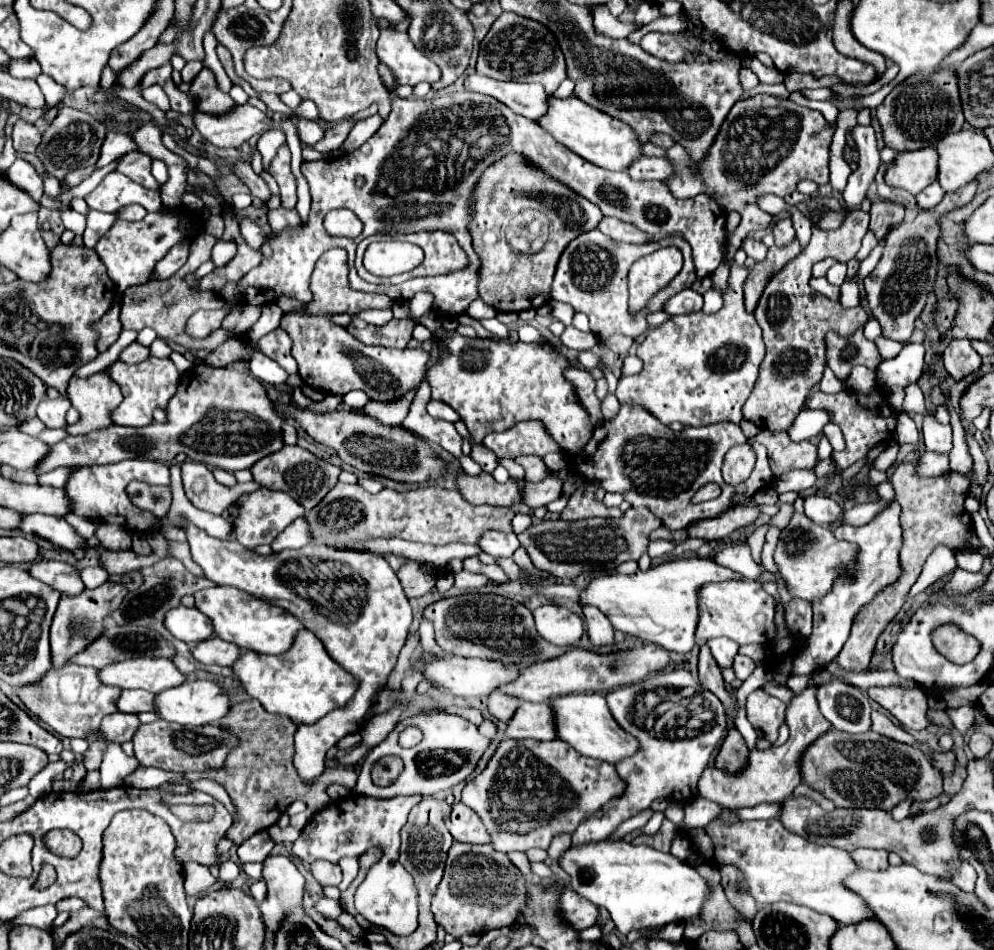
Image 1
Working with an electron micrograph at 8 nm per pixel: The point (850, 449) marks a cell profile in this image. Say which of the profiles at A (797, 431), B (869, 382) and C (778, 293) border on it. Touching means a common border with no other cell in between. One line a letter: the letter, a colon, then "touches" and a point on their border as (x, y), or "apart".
A: touches (822, 408)
B: touches (862, 393)
C: touches (806, 399)

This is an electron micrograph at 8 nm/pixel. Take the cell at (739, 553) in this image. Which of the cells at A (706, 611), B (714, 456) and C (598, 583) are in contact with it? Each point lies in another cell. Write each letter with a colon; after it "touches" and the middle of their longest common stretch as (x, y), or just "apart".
A: touches (749, 579)
B: apart
C: touches (726, 567)

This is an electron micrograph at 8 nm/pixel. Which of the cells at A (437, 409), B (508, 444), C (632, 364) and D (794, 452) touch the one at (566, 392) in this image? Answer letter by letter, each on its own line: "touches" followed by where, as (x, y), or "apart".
A: touches (448, 404)
B: touches (527, 420)
C: apart
D: apart

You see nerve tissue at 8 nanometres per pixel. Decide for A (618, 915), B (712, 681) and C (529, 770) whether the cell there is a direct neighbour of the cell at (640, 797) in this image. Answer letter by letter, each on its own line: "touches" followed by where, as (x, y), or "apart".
A: touches (589, 842)
B: touches (714, 694)
C: touches (608, 801)

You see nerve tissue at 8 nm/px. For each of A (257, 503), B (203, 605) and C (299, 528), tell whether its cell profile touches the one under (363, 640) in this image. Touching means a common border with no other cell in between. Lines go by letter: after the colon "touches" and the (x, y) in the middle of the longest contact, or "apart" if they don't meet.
A: touches (243, 545)
B: touches (263, 600)
C: touches (292, 548)

